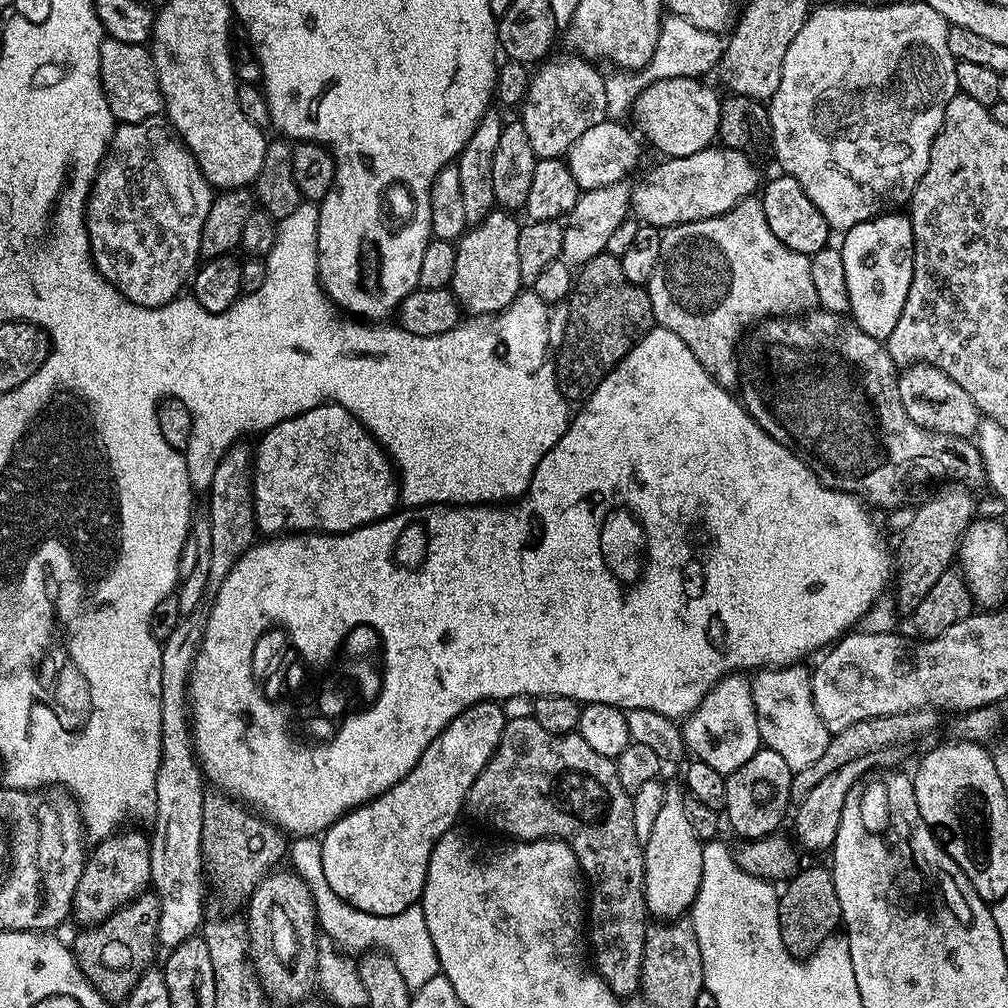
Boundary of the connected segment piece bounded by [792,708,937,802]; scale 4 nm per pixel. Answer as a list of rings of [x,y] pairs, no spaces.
[[[920,708],[917,712],[903,712],[902,714],[890,714],[889,716],[879,716],[878,718],[866,718],[862,722],[854,722],[854,726],[846,726],[846,730],[835,733],[829,739],[826,754],[822,758],[817,758],[806,770],[798,770],[792,777],[792,798],[799,802],[822,782],[829,774],[834,774],[846,762],[854,762],[854,758],[869,756],[871,752],[879,752],[882,748],[890,748],[899,745],[900,740],[908,740],[911,736],[924,736],[927,732],[932,732],[936,728],[937,713],[931,708]]]

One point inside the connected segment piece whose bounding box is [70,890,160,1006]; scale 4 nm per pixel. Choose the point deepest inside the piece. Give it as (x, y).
(112, 955)

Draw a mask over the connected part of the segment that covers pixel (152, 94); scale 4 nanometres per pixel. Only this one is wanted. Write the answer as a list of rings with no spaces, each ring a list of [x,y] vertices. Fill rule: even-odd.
[[[106,38],[100,43],[100,85],[110,106],[113,121],[142,124],[161,115],[164,98],[160,95],[152,53],[145,45]]]

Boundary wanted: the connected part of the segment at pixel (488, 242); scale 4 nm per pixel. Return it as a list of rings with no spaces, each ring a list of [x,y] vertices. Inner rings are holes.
[[[494,210],[480,224],[473,224],[465,231],[456,244],[454,258],[454,278],[450,291],[456,297],[461,309],[473,317],[491,316],[499,314],[520,295],[522,285],[518,270],[518,234],[521,221],[515,220],[513,213],[508,210]]]

